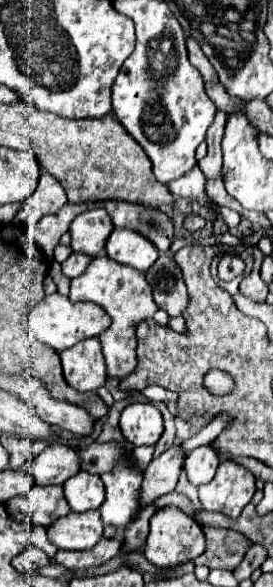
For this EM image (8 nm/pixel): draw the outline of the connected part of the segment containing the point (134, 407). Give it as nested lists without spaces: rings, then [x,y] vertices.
[[[133,402],[121,412],[121,434],[133,446],[153,446],[163,432],[161,412],[149,402]]]

